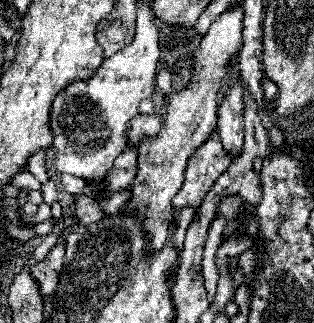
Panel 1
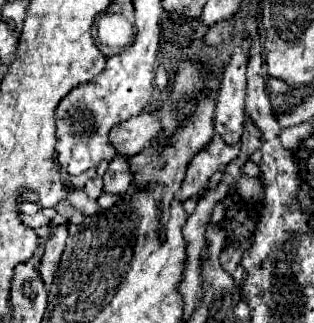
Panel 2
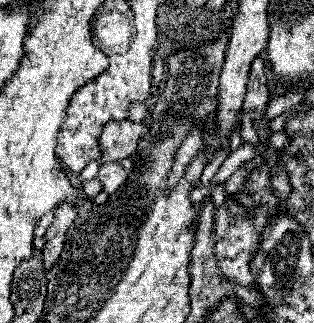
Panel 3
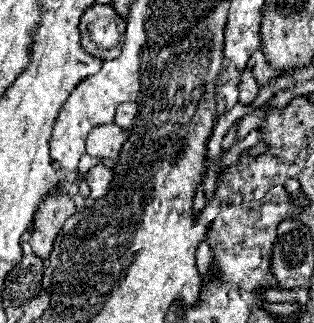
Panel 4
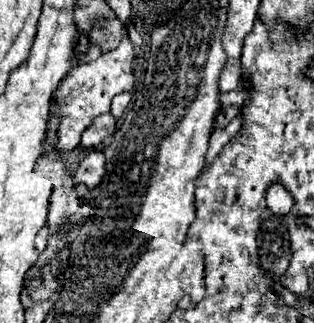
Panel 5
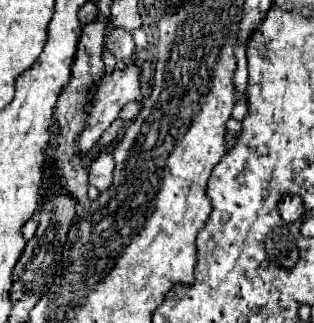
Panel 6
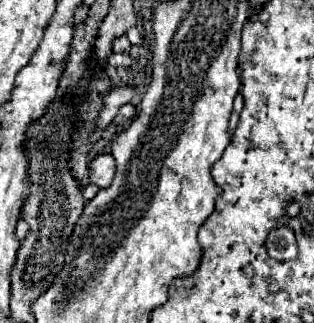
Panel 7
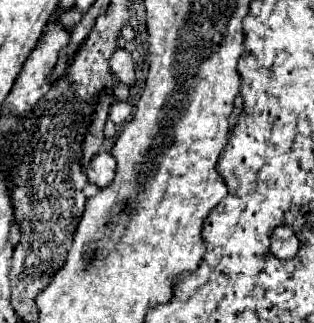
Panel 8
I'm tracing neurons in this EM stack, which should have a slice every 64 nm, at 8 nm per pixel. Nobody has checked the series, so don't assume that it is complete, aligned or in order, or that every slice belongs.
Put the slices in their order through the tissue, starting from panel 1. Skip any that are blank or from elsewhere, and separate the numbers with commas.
1, 2, 3, 4, 5, 6, 7, 8

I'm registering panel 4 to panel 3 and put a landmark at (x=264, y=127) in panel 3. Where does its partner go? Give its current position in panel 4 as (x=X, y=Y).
(x=256, y=132)

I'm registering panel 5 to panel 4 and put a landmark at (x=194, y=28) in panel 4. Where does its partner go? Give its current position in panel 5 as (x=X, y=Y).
(x=191, y=17)

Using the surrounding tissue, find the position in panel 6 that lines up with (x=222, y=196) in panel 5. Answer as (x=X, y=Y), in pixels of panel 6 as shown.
(x=233, y=202)

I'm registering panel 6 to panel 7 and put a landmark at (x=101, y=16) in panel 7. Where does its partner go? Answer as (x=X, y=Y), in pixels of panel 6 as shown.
(x=101, y=16)

